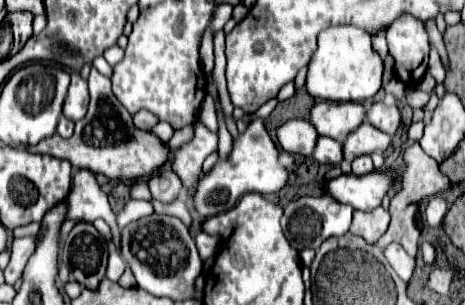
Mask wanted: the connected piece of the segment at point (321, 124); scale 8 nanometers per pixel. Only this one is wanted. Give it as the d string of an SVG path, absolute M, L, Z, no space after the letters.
M321 101L311 109L309 121L315 125L319 135L343 141L355 127L367 119L367 107L363 103L331 103Z

